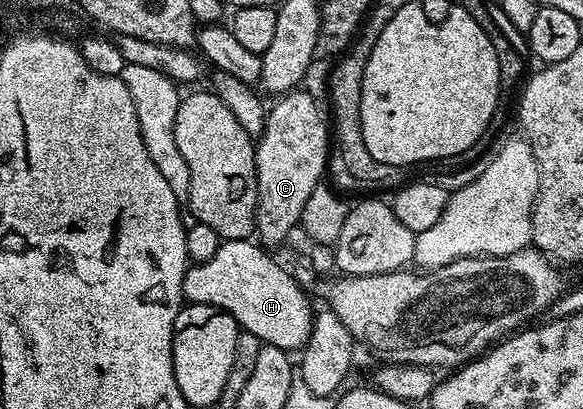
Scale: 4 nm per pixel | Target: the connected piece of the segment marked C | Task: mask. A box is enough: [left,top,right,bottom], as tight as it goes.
[254,90,332,250]

